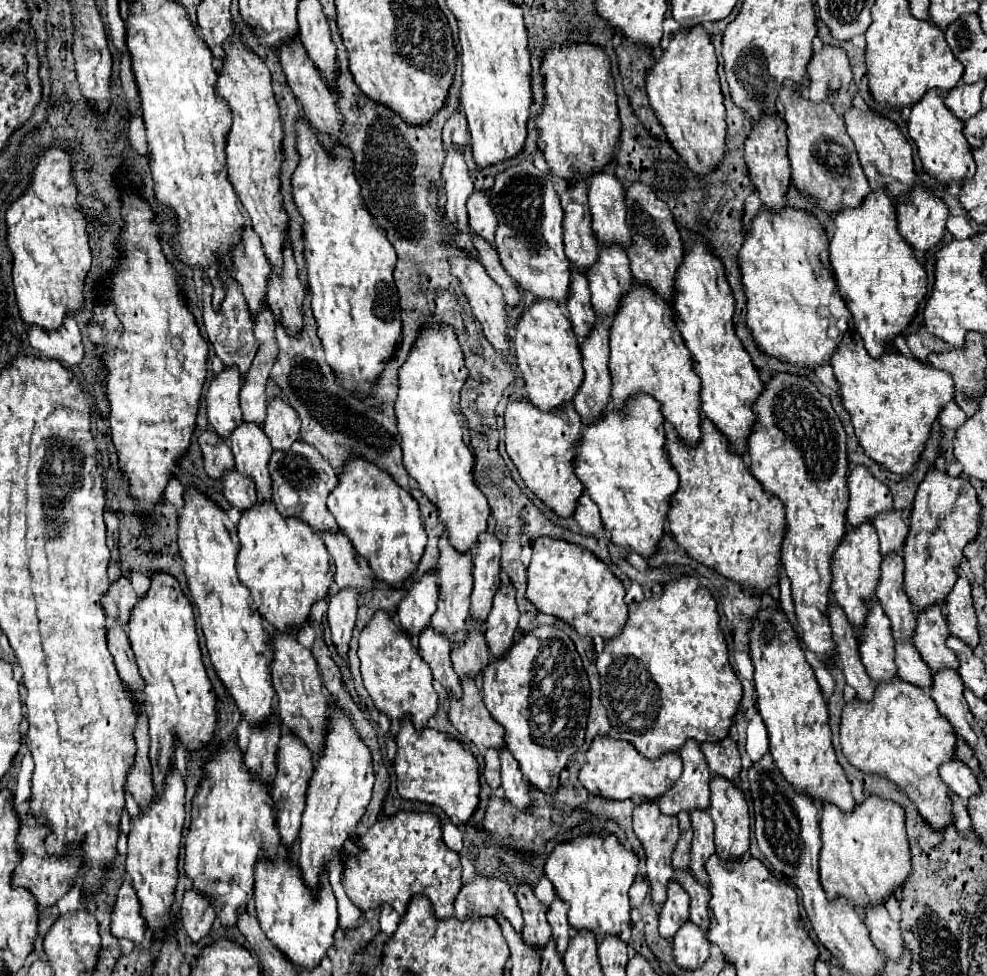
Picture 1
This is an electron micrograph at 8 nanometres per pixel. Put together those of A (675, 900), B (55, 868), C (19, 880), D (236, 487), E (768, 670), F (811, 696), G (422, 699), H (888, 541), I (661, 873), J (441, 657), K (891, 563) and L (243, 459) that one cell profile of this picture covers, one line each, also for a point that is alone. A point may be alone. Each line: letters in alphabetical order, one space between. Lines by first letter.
A
B C
D
E F
G
H
I
J
K
L

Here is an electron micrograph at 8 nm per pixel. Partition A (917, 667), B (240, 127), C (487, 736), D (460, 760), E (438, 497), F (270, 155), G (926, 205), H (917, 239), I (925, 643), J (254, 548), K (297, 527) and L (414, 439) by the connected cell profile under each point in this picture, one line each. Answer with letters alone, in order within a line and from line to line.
A
B F
C
D
E L
G H
I
J K

